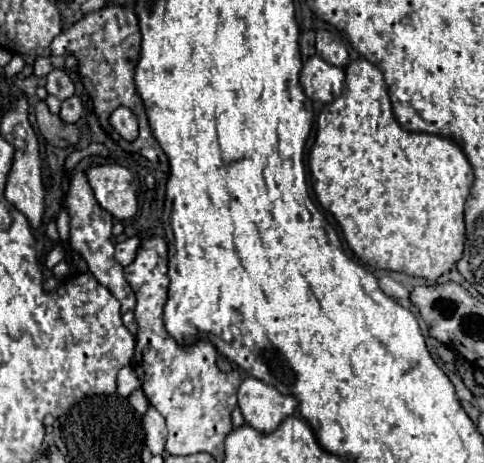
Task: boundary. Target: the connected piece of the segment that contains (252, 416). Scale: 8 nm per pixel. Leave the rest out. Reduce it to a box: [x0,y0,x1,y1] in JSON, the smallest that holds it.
[237,377,297,433]

